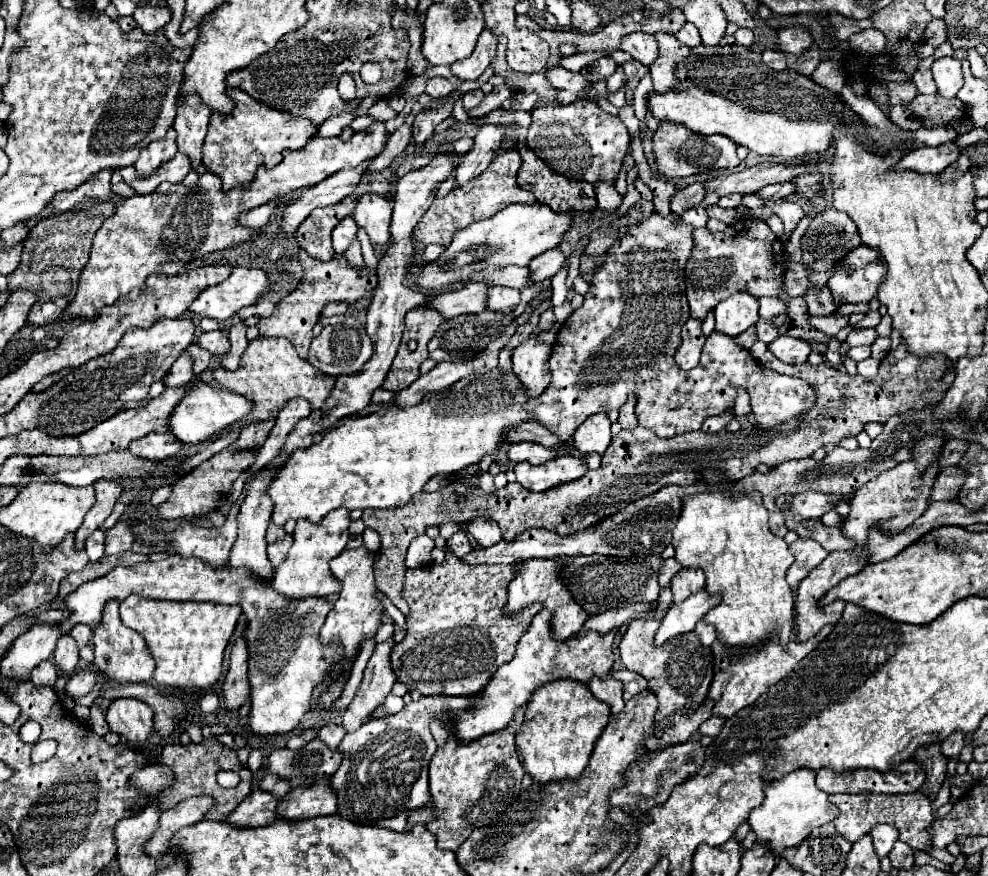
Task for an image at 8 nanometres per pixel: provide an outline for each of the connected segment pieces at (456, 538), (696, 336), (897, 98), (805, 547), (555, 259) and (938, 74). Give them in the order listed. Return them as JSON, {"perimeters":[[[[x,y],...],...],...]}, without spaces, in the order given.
{"perimeters":[[[[460,530],[460,532],[456,532],[454,536],[450,536],[448,540],[446,540],[446,546],[456,554],[456,556],[464,556],[468,550],[470,550],[470,546],[466,544],[466,540],[468,540],[468,536]]],[[[690,318],[682,328],[682,344],[674,356],[676,364],[682,370],[692,370],[700,360],[700,354],[702,354],[704,342],[706,342],[700,328],[702,328],[702,322],[694,320],[694,318]]],[[[912,80],[906,82],[906,84],[898,84],[898,82],[884,82],[888,86],[888,96],[890,96],[890,106],[896,106],[896,104],[908,104],[914,100],[914,96],[918,94]]],[[[798,538],[796,542],[792,542],[790,552],[796,556],[786,576],[790,586],[798,586],[828,556],[828,552],[816,540],[804,540],[804,538]]],[[[560,248],[536,256],[536,258],[528,264],[528,270],[530,270],[528,280],[530,280],[530,282],[542,282],[542,280],[546,280],[546,278],[552,278],[556,272],[560,272],[564,260],[566,260],[566,258],[564,258],[564,254],[560,252]]],[[[940,58],[932,64],[932,74],[938,86],[938,94],[954,98],[962,88],[962,68],[956,58]]]]}

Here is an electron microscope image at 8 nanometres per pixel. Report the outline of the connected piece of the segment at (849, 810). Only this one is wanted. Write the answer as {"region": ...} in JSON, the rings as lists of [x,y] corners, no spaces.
{"region":[[[922,792],[914,794],[830,794],[828,800],[838,806],[840,814],[834,820],[836,830],[850,842],[856,842],[860,836],[868,834],[876,824],[892,824],[900,832],[900,840],[912,846],[914,850],[930,852],[930,834],[928,826],[934,822],[934,814],[930,808],[930,800]]]}

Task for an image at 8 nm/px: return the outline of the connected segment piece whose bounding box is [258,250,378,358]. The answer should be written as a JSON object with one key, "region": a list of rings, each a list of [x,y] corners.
{"region":[[[300,250],[298,262],[304,268],[300,286],[276,304],[274,314],[270,318],[260,318],[258,328],[260,328],[260,336],[268,336],[268,338],[282,336],[282,338],[290,340],[294,344],[294,348],[298,350],[298,354],[302,354],[306,358],[310,342],[312,342],[312,328],[318,322],[322,308],[330,302],[356,302],[356,300],[364,298],[368,292],[372,292],[376,288],[378,276],[376,276],[376,272],[368,270],[368,266],[358,268],[358,266],[350,264],[344,256],[334,256],[332,260],[322,262],[322,260],[314,260],[304,250]]]}

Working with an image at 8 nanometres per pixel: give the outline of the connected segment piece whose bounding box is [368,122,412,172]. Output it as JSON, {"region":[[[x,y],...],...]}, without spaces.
{"region":[[[402,124],[394,134],[390,134],[390,142],[386,144],[386,148],[372,160],[368,172],[380,172],[382,168],[386,168],[398,154],[402,154],[406,150],[406,146],[412,140],[412,126],[410,124]]]}

